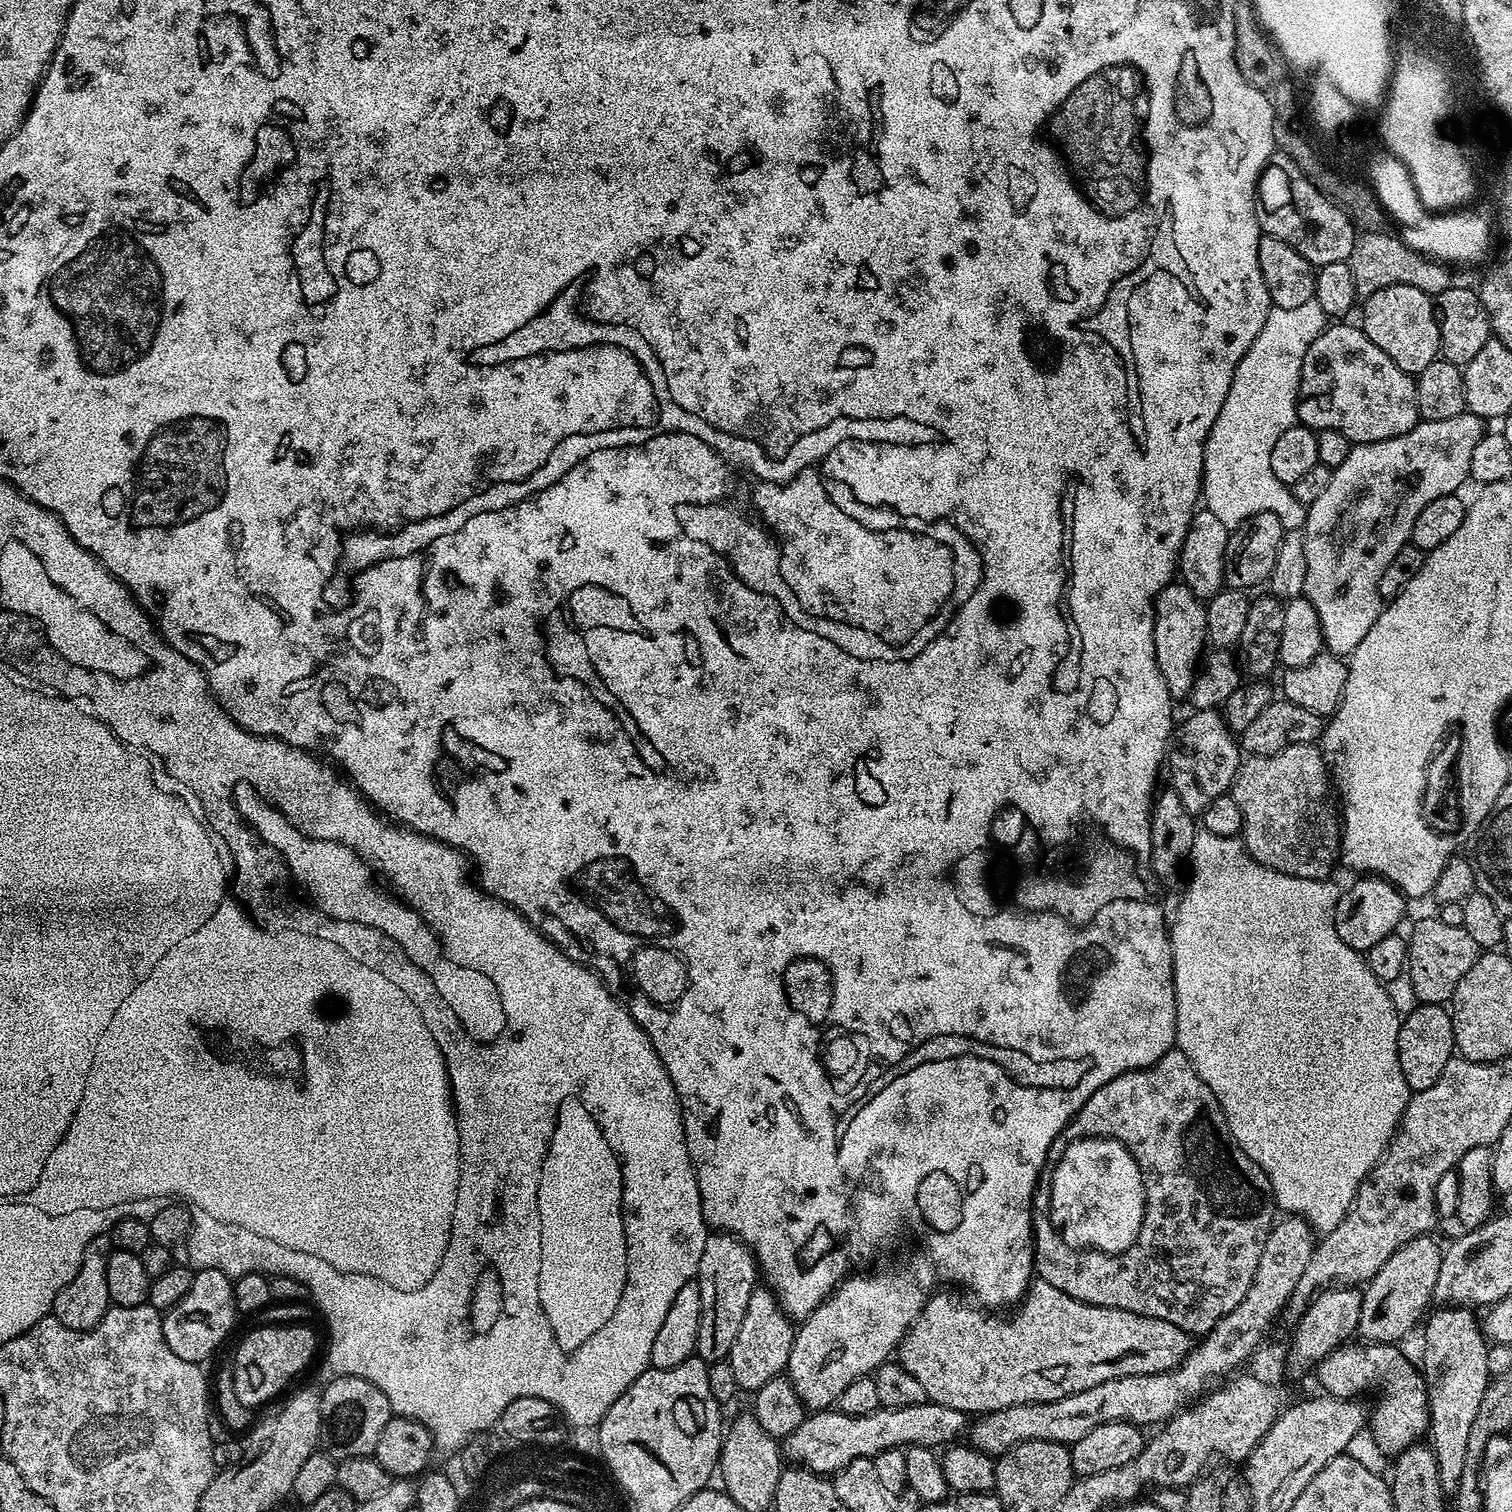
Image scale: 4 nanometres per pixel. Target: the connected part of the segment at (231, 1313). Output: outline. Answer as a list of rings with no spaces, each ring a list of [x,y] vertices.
[[[199,1269],[192,1277],[190,1290],[186,1290],[186,1298],[182,1298],[182,1302],[178,1302],[163,1313],[162,1334],[166,1338],[166,1346],[170,1346],[170,1350],[174,1350],[178,1358],[186,1358],[186,1362],[203,1365],[204,1360],[210,1359],[215,1354],[216,1347],[231,1334],[232,1327],[235,1326],[236,1319],[238,1319],[232,1289],[233,1283],[233,1277],[222,1274],[222,1270]]]

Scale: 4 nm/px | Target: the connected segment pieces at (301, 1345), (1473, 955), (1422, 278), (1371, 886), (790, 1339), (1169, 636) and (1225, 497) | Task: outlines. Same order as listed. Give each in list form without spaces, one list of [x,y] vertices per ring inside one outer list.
[[[280,1324],[277,1328],[256,1328],[236,1348],[236,1360],[231,1361],[234,1370],[234,1394],[238,1394],[238,1402],[247,1408],[255,1409],[256,1404],[264,1404],[272,1400],[308,1363],[316,1352],[316,1336],[308,1328],[300,1324]]]
[[[1439,918],[1424,920],[1408,941],[1408,967],[1406,980],[1412,983],[1412,992],[1421,1004],[1447,1005],[1452,999],[1458,982],[1466,975],[1466,970],[1474,966],[1474,962],[1480,957],[1482,949],[1470,934],[1466,934],[1464,928],[1458,926],[1446,926]]]
[[[1387,231],[1357,235],[1354,250],[1346,261],[1350,266],[1350,274],[1354,274],[1354,290],[1357,297],[1367,298],[1386,286],[1405,284],[1436,298],[1447,288],[1453,287],[1451,272],[1453,269],[1447,263],[1441,263],[1416,252],[1400,236],[1388,235]]]
[[[1366,874],[1356,880],[1358,881],[1341,893],[1339,902],[1333,905],[1335,932],[1346,946],[1367,953],[1379,939],[1391,936],[1399,929],[1397,927],[1404,918],[1408,900],[1388,880],[1375,874]]]
[[[757,1286],[746,1310],[746,1318],[742,1318],[742,1327],[738,1330],[738,1338],[734,1338],[734,1346],[730,1350],[727,1362],[730,1370],[734,1370],[734,1382],[745,1393],[755,1394],[770,1378],[781,1375],[788,1367],[790,1350],[796,1337],[793,1321],[784,1315],[780,1303],[767,1287]]]
[[[1173,582],[1168,584],[1159,594],[1156,595],[1156,617],[1154,618],[1154,654],[1158,658],[1158,670],[1162,670],[1162,678],[1166,678],[1166,690],[1170,690],[1173,701],[1180,702],[1180,699],[1184,700],[1191,694],[1191,688],[1194,686],[1198,669],[1202,664],[1202,653],[1204,644],[1206,648],[1206,641],[1208,640],[1208,631],[1206,630],[1206,604],[1205,601],[1198,599],[1193,592],[1191,592],[1187,586],[1182,582]]]
[[[1313,298],[1291,310],[1269,308],[1266,322],[1254,338],[1250,350],[1238,362],[1230,382],[1230,394],[1214,418],[1214,426],[1204,447],[1204,482],[1202,504],[1228,529],[1238,527],[1254,514],[1278,514],[1285,530],[1303,529],[1308,509],[1294,498],[1289,485],[1274,478],[1270,470],[1270,450],[1286,430],[1298,422],[1296,399],[1302,378],[1302,362],[1310,342],[1318,338],[1326,327],[1322,306]]]

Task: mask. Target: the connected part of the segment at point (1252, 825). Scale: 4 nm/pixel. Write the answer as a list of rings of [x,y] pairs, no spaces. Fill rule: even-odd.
[[[1299,744],[1298,746],[1286,746],[1286,750],[1278,750],[1273,756],[1248,756],[1241,763],[1236,772],[1236,777],[1230,789],[1230,795],[1234,802],[1238,802],[1238,810],[1242,810],[1242,839],[1244,849],[1258,862],[1278,870],[1282,874],[1290,874],[1294,878],[1310,878],[1311,880],[1326,880],[1333,875],[1332,867],[1338,864],[1340,854],[1340,834],[1342,831],[1342,820],[1338,815],[1338,808],[1335,803],[1324,800],[1330,792],[1330,773],[1328,765],[1324,763],[1324,753],[1316,744]]]

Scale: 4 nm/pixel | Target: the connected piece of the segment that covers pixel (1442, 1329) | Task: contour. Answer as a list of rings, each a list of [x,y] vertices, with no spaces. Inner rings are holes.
[[[1444,1306],[1439,1310],[1440,1312],[1433,1311],[1431,1315],[1427,1317],[1426,1323],[1423,1325],[1424,1328],[1424,1368],[1422,1364],[1422,1375],[1424,1378],[1425,1385],[1428,1390],[1428,1431],[1427,1435],[1430,1437],[1430,1447],[1432,1453],[1436,1455],[1436,1465],[1438,1466],[1438,1478],[1440,1479],[1440,1485],[1442,1490],[1446,1494],[1455,1493],[1458,1482],[1462,1478],[1462,1470],[1464,1469],[1464,1459],[1466,1458],[1466,1441],[1470,1439],[1470,1426],[1474,1426],[1474,1418],[1478,1415],[1478,1406],[1482,1406],[1482,1398],[1486,1394],[1490,1383],[1490,1375],[1487,1370],[1487,1354],[1490,1347],[1489,1341],[1486,1339],[1483,1331],[1481,1321],[1476,1320],[1476,1316],[1471,1307],[1468,1306]]]

